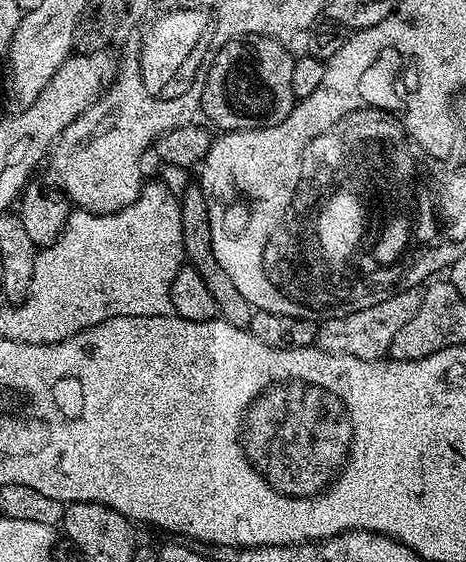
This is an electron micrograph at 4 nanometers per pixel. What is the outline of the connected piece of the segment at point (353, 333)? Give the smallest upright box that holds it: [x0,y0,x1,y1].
[316,287,423,359]

